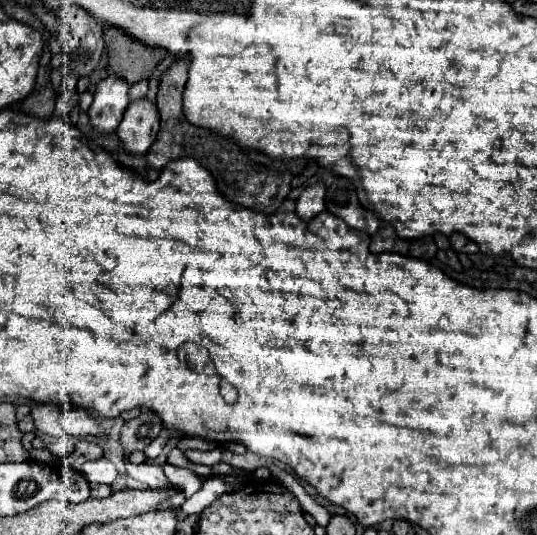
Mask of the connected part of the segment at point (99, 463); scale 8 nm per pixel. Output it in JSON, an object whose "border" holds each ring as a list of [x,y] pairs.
{"border":[[[102,458],[102,460],[94,460],[94,462],[86,462],[82,466],[82,474],[86,476],[86,480],[92,484],[92,482],[100,482],[100,484],[108,484],[112,486],[118,472],[116,472],[116,466],[108,460],[108,458]]]}

